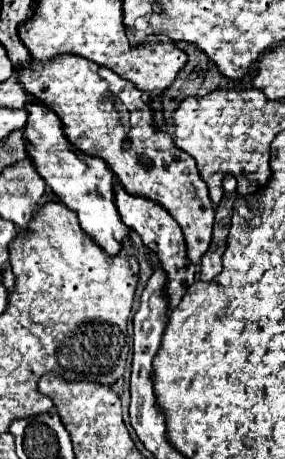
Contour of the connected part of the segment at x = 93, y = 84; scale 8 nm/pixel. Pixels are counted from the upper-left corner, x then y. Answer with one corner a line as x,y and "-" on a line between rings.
72,53
50,61
34,59
20,67
16,75
32,97
60,117
64,135
76,149
100,157
130,195
152,199
168,209
184,233
188,259
198,265
212,239
216,205
208,197
208,187
200,179
194,159
180,151
168,133
154,127
144,93
108,67

